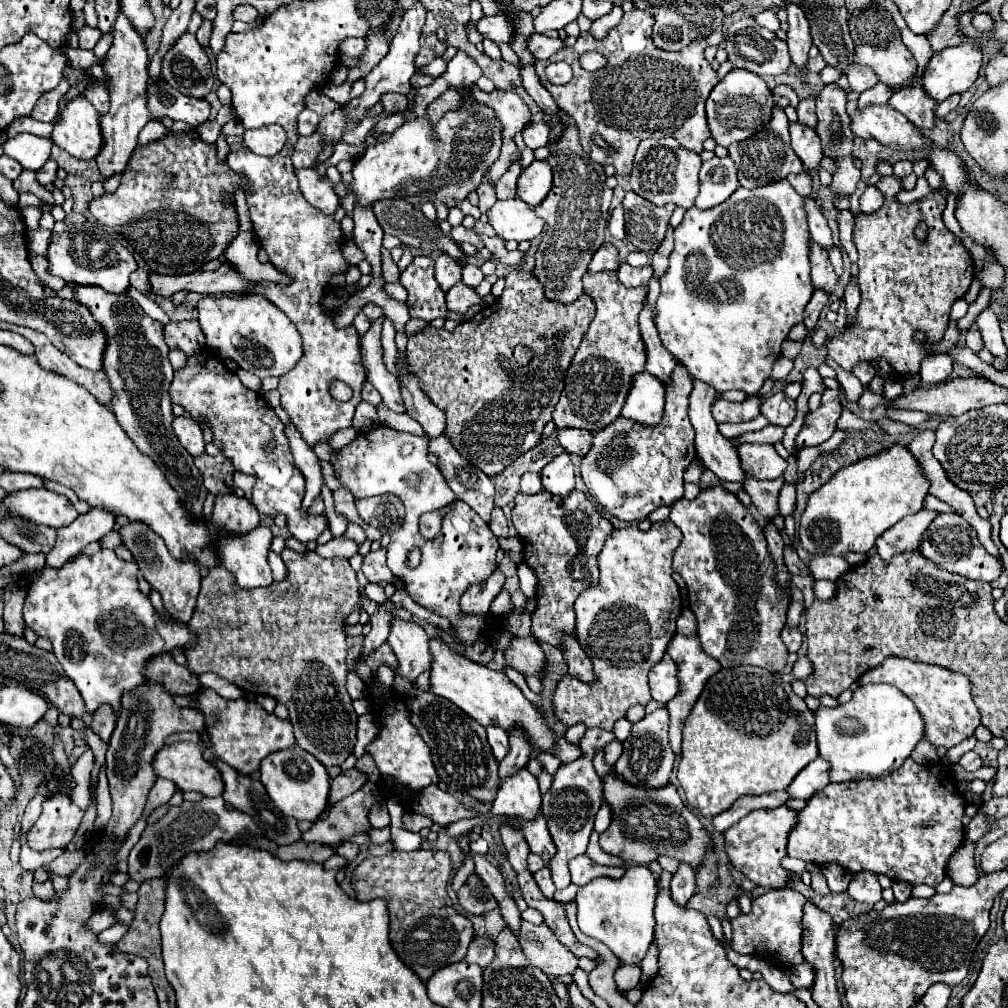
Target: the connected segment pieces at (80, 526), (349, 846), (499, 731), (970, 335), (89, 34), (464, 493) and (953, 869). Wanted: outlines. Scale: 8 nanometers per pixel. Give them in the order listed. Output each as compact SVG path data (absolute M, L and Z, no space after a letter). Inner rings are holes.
M93 508L87 514L79 514L75 522L71 522L65 528L59 528L59 542L55 544L55 550L47 554L45 566L63 566L69 556L79 554L89 542L95 542L103 538L107 532L111 532L113 524L115 516L107 510Z
M343 842L343 844L337 848L337 854L343 856L345 860L355 860L357 854L359 854L359 846L353 844L353 842Z
M487 726L487 738L489 738L491 752L493 752L495 760L501 762L509 752L509 736L507 736L507 732L503 728L499 728L499 726Z
M975 322L965 330L965 340L967 340L967 346L969 346L973 352L977 352L977 350L983 348L983 338L981 338L981 332L979 332L979 328L977 328Z
M85 25L78 32L79 47L84 50L93 50L100 37L102 36L101 31L98 28L91 28Z
M443 434L429 440L429 452L439 458L437 466L455 496L469 504L485 522L489 522L495 496L493 480L461 458Z
M965 838L963 846L959 846L959 850L951 856L947 876L957 886L973 886L977 882L979 873L975 866L975 844L969 838Z

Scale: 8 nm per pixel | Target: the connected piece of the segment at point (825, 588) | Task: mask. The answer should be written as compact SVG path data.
M815 580L815 596L817 598L831 598L831 594L835 594L835 582Z

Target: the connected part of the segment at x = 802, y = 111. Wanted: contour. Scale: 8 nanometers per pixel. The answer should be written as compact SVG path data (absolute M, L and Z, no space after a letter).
M815 98L801 100L801 102L799 102L799 108L797 108L797 114L799 114L799 122L801 122L801 124L815 128L815 126L817 126L817 116L815 116Z

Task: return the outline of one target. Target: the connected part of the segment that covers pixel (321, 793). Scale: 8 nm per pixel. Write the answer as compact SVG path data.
M293 744L291 748L269 754L261 760L259 772L269 798L283 814L295 816L297 820L315 820L323 814L329 796L329 774L327 768L313 754L307 754L301 746Z

